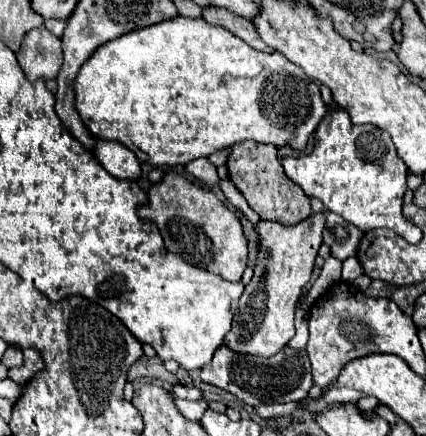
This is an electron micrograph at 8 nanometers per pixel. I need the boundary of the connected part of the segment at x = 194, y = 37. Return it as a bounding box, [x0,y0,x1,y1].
[74,16,326,166]

